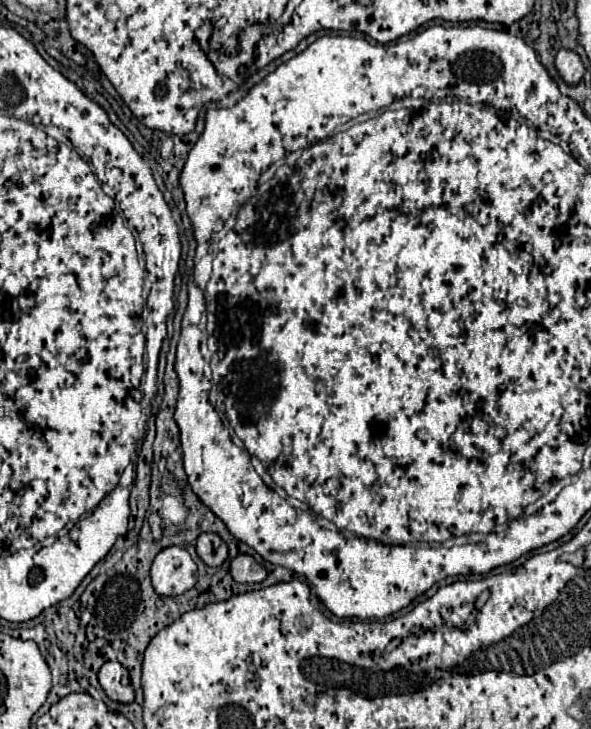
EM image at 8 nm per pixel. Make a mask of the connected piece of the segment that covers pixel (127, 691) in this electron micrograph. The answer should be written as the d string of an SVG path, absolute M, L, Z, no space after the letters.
M107 661L99 669L99 683L109 699L119 703L131 703L135 699L131 683L123 683L123 675L129 675L127 669L117 661Z

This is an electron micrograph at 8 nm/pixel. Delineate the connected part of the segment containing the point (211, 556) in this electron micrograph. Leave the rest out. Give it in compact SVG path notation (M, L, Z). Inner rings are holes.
M201 533L197 537L197 555L209 567L219 567L227 559L227 545L217 533Z

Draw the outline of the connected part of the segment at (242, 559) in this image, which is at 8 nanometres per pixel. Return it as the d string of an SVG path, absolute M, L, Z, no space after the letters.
M237 555L231 561L229 571L237 583L261 583L267 577L265 567L259 565L251 555Z

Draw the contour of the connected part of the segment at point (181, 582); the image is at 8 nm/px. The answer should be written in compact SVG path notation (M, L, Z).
M171 545L159 551L151 567L153 587L159 595L181 595L195 587L197 565L187 553L187 549Z

